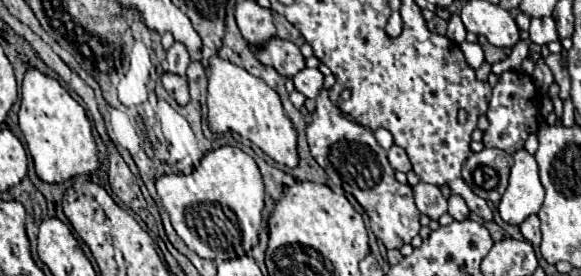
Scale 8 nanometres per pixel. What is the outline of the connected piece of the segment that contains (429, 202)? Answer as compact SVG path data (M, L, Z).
M419 182L413 188L413 194L415 194L415 204L417 204L419 212L429 216L431 220L439 220L447 212L447 200L443 198L443 194L437 186Z

